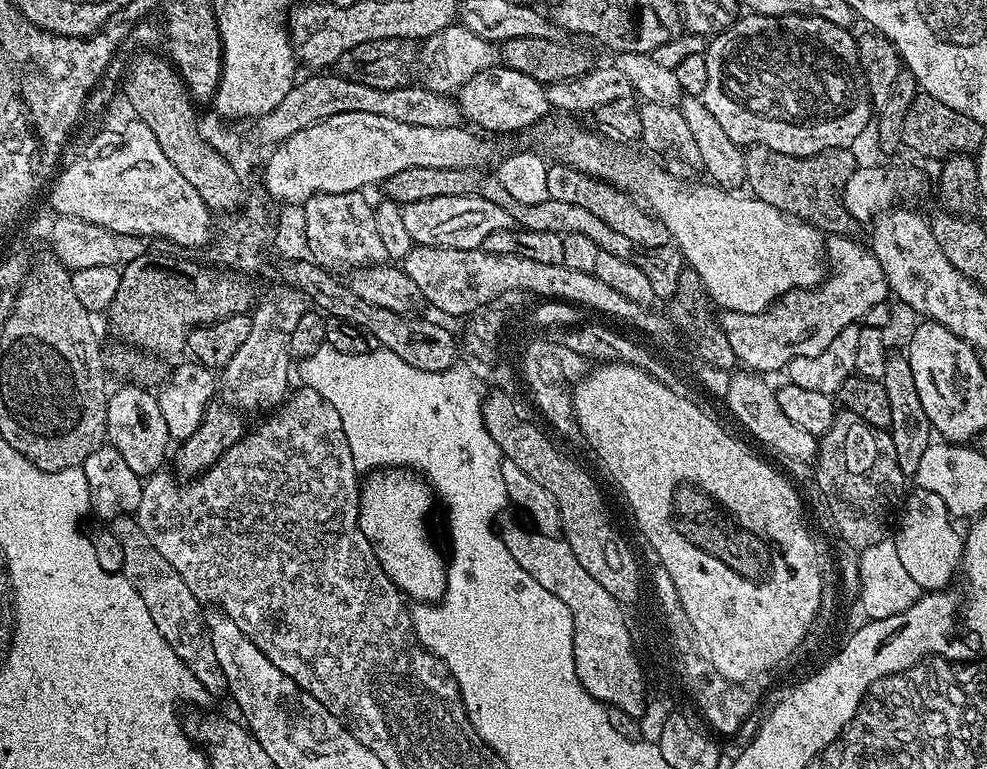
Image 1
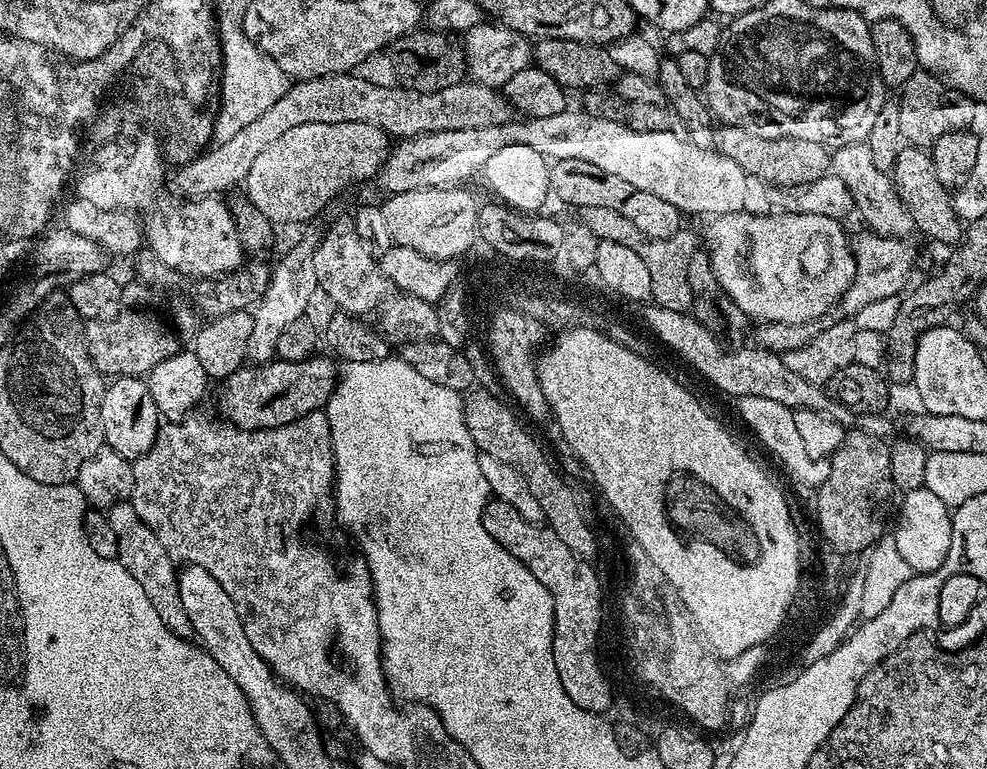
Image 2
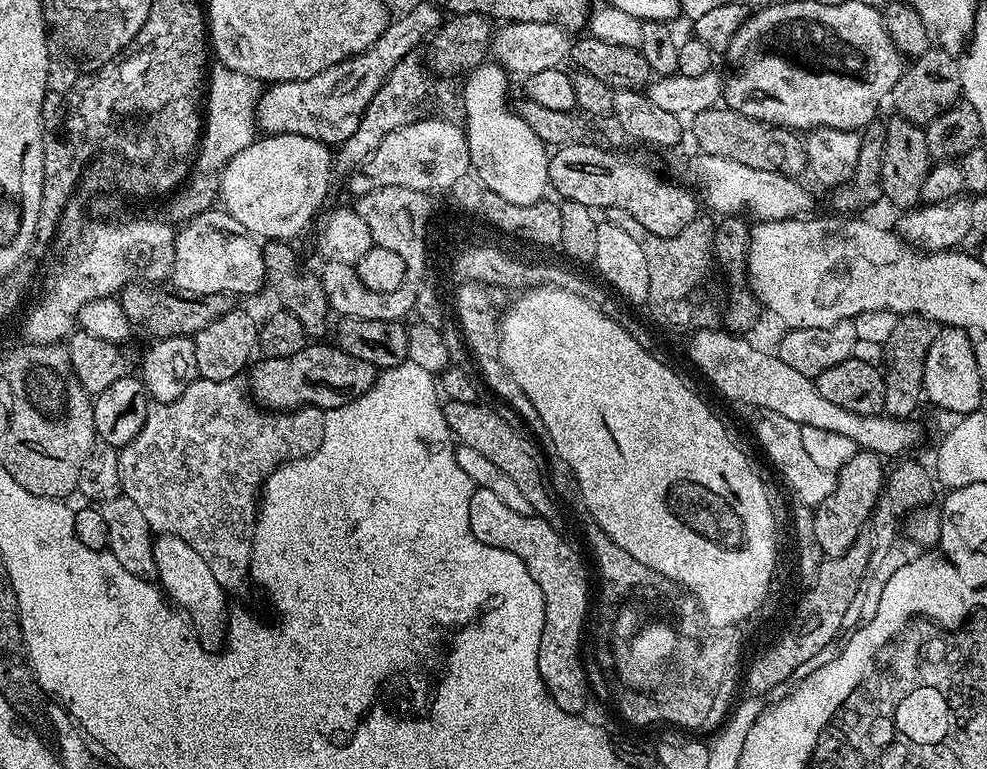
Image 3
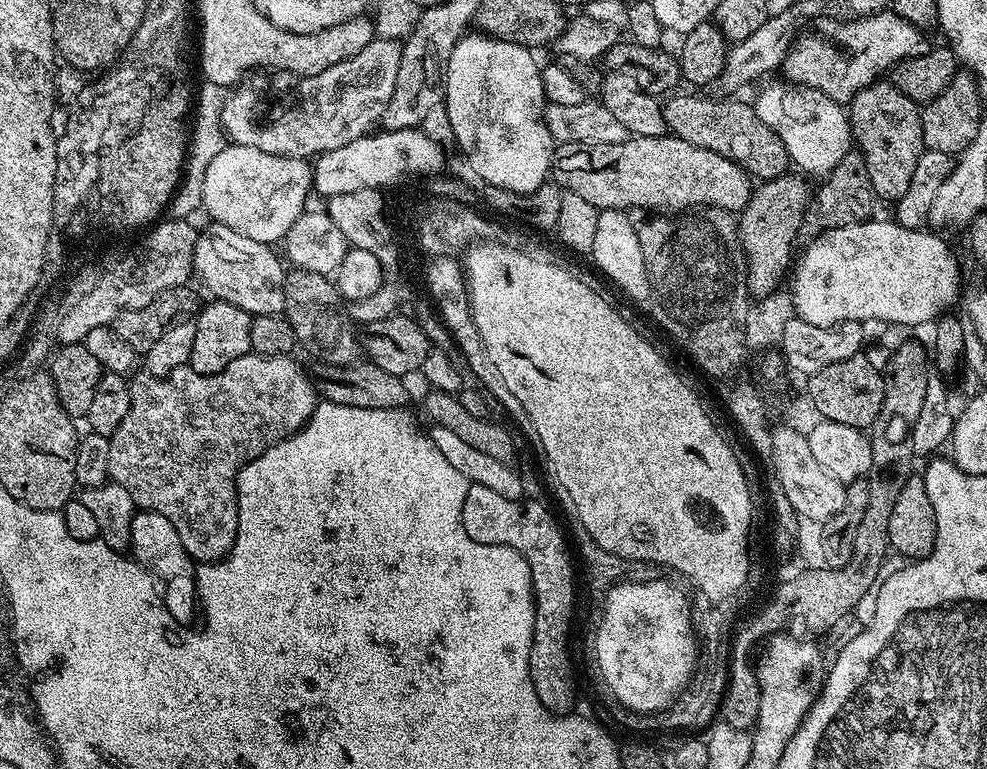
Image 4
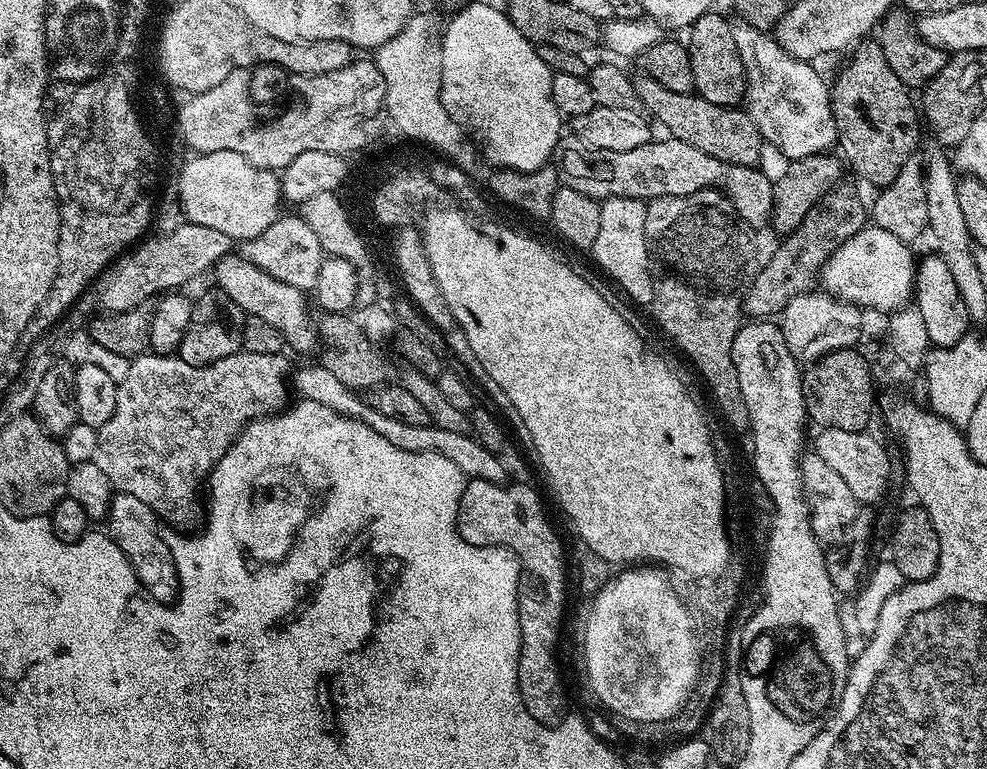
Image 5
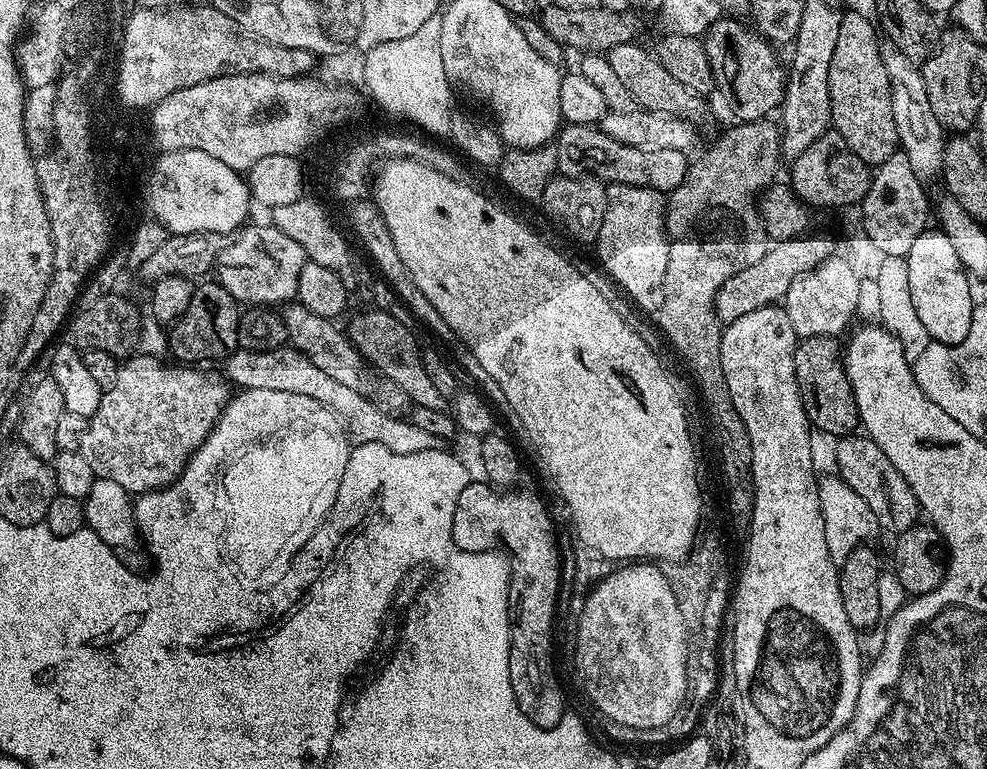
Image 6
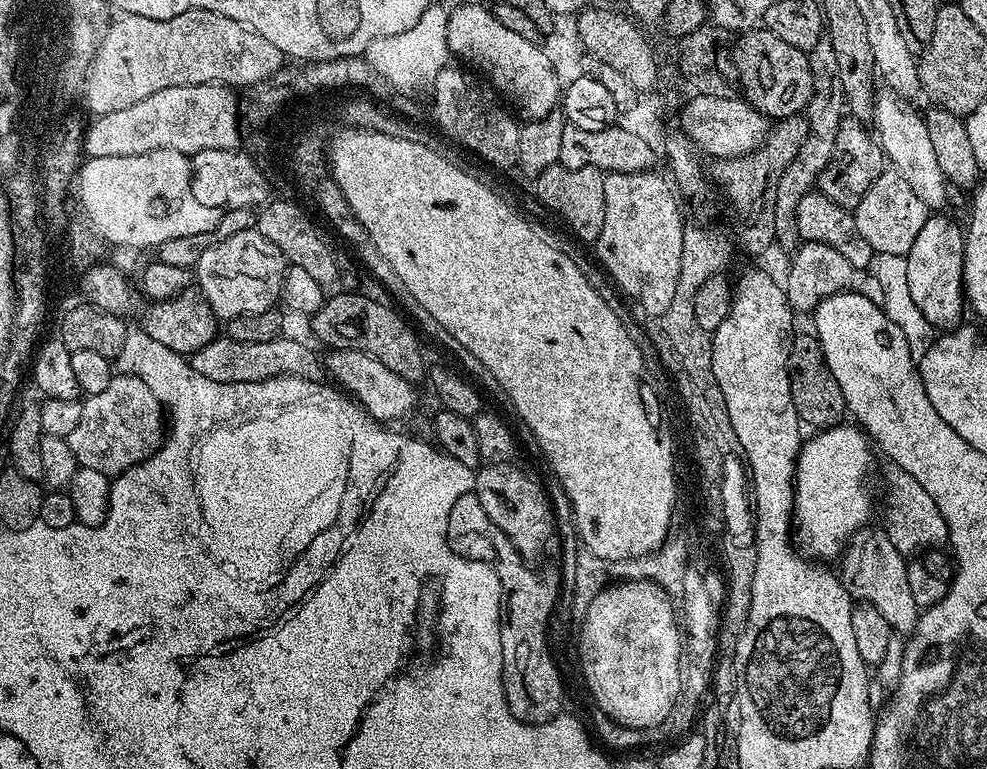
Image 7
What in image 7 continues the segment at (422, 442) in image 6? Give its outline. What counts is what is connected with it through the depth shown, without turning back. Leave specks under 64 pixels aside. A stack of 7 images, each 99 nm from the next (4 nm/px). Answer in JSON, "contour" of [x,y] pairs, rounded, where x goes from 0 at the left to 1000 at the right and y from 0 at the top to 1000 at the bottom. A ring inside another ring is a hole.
{"contour":[[[229,434],[220,436],[219,441],[209,445],[205,455],[195,459],[193,472],[205,492],[213,492],[213,497],[265,497],[270,492],[283,489],[305,489],[308,494],[324,494],[326,468],[319,463],[304,442],[295,442],[292,434],[278,440],[278,445],[241,445]]]}

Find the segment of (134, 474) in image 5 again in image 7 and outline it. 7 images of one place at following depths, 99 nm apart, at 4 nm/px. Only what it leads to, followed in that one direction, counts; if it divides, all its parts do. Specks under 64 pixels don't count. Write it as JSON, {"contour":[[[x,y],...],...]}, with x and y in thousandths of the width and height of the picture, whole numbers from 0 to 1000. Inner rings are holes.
{"contour":[[[129,486],[114,488],[111,502],[103,512],[88,516],[83,524],[83,545],[71,559],[68,573],[80,607],[99,611],[110,622],[117,622],[130,609],[150,597],[168,571],[168,536],[156,507],[144,492]]]}

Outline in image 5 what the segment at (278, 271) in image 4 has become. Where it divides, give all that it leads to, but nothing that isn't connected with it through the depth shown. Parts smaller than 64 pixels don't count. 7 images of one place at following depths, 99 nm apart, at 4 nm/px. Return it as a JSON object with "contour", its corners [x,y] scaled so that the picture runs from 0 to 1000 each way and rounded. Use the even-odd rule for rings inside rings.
{"contour":[[[232,330],[220,339],[217,350],[218,368],[223,378],[228,380],[250,410],[266,414],[286,434],[289,449],[300,458],[319,459],[322,453],[320,416],[312,407],[312,390],[305,376],[294,372],[270,356],[261,346],[247,337],[243,330]]]}

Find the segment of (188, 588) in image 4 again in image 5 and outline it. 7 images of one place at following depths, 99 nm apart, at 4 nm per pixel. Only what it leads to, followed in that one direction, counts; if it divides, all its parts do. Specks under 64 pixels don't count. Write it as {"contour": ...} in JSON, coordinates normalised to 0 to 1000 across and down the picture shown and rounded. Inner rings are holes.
{"contour":[[[119,638],[114,644],[107,672],[108,696],[113,698],[113,704],[125,715],[128,727],[134,732],[134,740],[137,741],[138,750],[142,753],[147,770],[161,785],[174,785],[180,774],[182,752],[174,724],[174,709],[169,701],[165,702],[160,697],[158,680],[160,680],[158,666],[152,663],[148,653],[136,648],[136,642]]]}

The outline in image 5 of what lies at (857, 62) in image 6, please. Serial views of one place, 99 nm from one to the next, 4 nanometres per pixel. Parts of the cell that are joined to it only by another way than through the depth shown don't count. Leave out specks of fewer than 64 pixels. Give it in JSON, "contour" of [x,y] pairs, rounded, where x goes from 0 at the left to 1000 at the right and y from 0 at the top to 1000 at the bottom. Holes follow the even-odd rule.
{"contour":[[[875,49],[862,64],[863,74],[859,85],[852,91],[841,109],[843,122],[843,152],[847,160],[847,187],[853,199],[854,207],[879,239],[888,239],[894,246],[910,229],[910,221],[925,202],[928,186],[932,182],[932,166],[928,163],[930,146],[924,142],[922,116],[913,107],[910,96],[902,91],[902,81],[898,81],[898,70],[894,70],[894,60],[883,49]]]}

